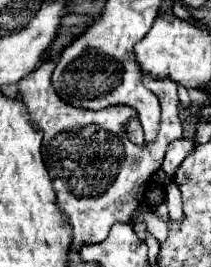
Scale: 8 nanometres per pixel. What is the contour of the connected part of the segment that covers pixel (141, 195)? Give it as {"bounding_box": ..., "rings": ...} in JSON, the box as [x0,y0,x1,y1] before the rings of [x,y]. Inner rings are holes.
{"bounding_box":[17,61,183,251],"rings":[[[45,61],[39,69],[25,75],[19,83],[17,99],[27,107],[31,121],[43,131],[43,161],[53,181],[57,203],[65,209],[73,225],[73,251],[81,249],[85,241],[103,241],[113,223],[129,223],[135,211],[145,203],[151,175],[161,167],[167,145],[183,137],[179,121],[177,84],[170,79],[154,80],[142,77],[143,84],[162,102],[161,127],[157,139],[149,145],[135,145],[129,141],[125,125],[135,115],[131,107],[109,107],[101,111],[73,109],[65,105],[49,81],[55,61]]]}

